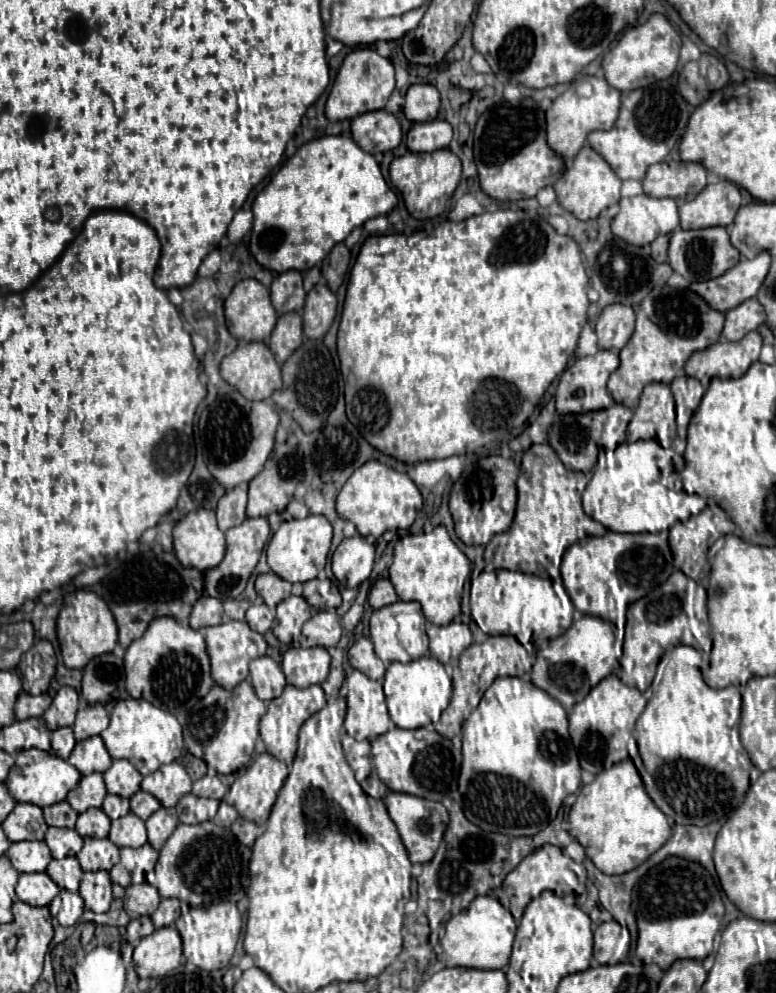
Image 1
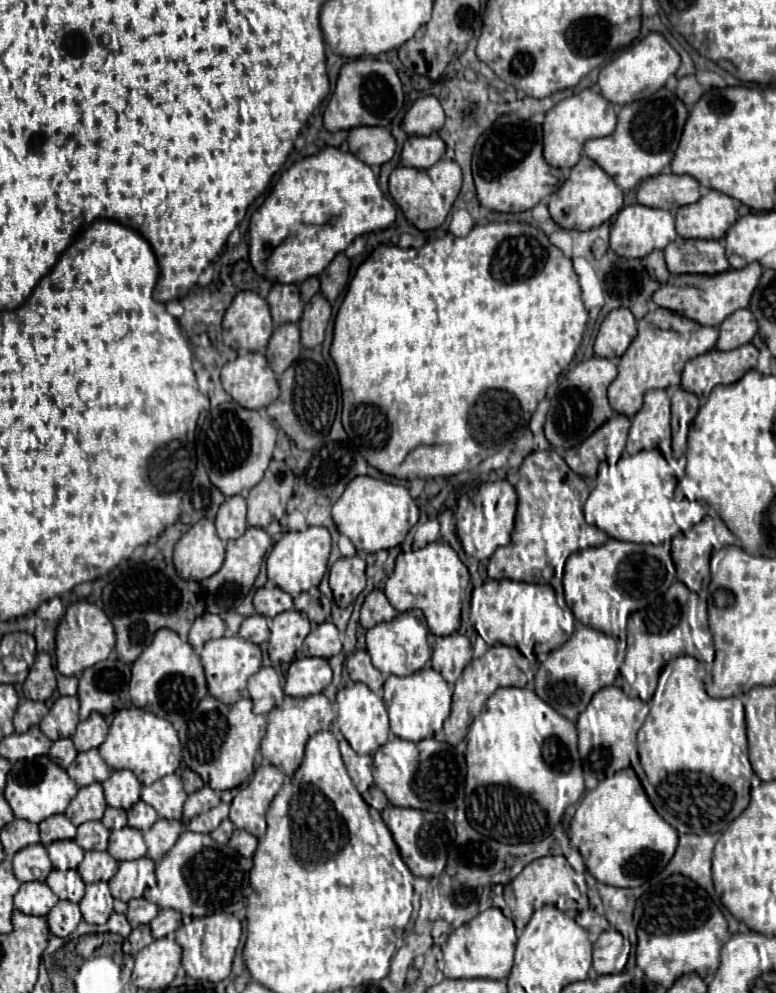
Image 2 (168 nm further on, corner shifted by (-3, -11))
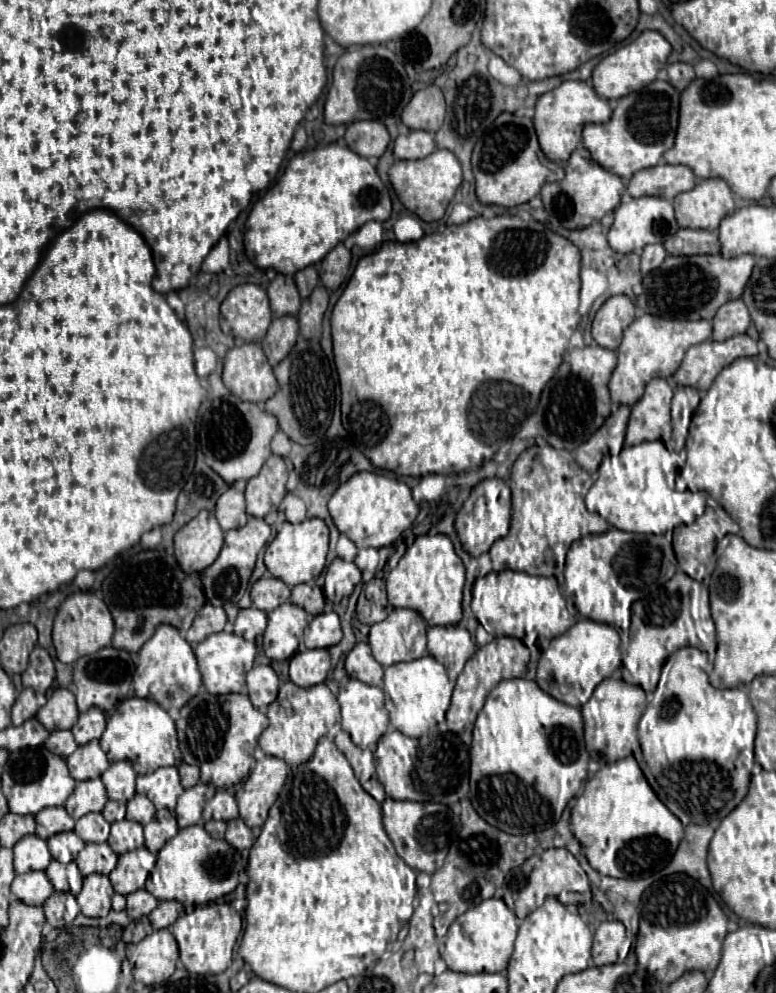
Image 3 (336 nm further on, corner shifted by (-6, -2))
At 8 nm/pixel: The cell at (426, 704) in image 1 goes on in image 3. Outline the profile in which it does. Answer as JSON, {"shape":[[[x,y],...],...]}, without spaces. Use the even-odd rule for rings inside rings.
{"shape":[[[432,655],[408,663],[390,665],[384,671],[382,689],[386,695],[386,709],[390,713],[390,723],[410,737],[422,737],[424,733],[434,729],[440,723],[440,719],[444,719],[452,697],[452,685],[448,681],[446,669]]]}

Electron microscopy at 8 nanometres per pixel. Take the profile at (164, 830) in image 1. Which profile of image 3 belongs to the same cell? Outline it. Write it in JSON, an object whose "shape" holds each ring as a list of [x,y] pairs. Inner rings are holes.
{"shape":[[[168,809],[156,811],[154,819],[148,825],[144,825],[144,839],[146,839],[148,851],[156,855],[164,847],[164,843],[178,833],[178,829],[180,827],[172,811]]]}

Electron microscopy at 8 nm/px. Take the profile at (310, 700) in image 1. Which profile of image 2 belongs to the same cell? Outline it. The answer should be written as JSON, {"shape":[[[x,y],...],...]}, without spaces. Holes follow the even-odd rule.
{"shape":[[[315,694],[315,696],[309,696],[309,698],[285,696],[283,704],[275,706],[267,714],[267,724],[269,726],[267,726],[267,734],[261,742],[263,758],[267,758],[273,766],[283,770],[287,776],[293,776],[295,770],[299,768],[301,760],[303,760],[307,740],[317,732],[329,730],[333,718],[335,718],[335,714],[331,710],[331,702],[323,694]]]}

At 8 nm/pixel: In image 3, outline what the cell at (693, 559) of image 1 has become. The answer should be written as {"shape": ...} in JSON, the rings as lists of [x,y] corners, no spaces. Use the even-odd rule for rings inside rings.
{"shape":[[[706,508],[702,517],[698,517],[692,525],[680,525],[674,529],[674,552],[678,559],[678,567],[696,581],[704,581],[716,567],[716,543],[727,534],[737,534],[738,524],[722,508]]]}

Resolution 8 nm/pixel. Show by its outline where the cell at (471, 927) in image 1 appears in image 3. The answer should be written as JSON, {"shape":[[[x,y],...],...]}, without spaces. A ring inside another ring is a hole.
{"shape":[[[486,899],[482,901],[480,905],[472,907],[470,911],[466,911],[464,915],[460,915],[448,929],[446,933],[446,955],[444,955],[444,961],[448,965],[448,969],[452,971],[460,971],[460,973],[500,973],[508,967],[508,961],[512,957],[512,951],[514,951],[514,941],[516,941],[516,933],[518,933],[518,924],[522,919],[518,919],[516,923],[516,915],[514,911],[510,911],[506,907],[506,903],[502,899]]]}

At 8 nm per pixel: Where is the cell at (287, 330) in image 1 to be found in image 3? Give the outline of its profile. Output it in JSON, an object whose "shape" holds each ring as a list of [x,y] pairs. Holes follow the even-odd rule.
{"shape":[[[284,315],[272,321],[264,341],[262,349],[266,351],[266,357],[270,359],[270,365],[278,365],[294,347],[298,337],[298,319],[294,315]]]}

